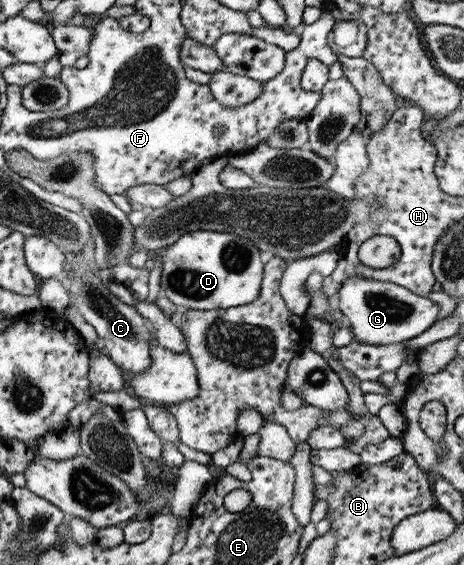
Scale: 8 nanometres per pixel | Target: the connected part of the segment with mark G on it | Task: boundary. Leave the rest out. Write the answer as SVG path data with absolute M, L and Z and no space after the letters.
M358 275L343 278L333 299L346 326L351 328L353 340L368 346L405 343L424 332L438 316L438 304L418 296L394 283L373 281Z

